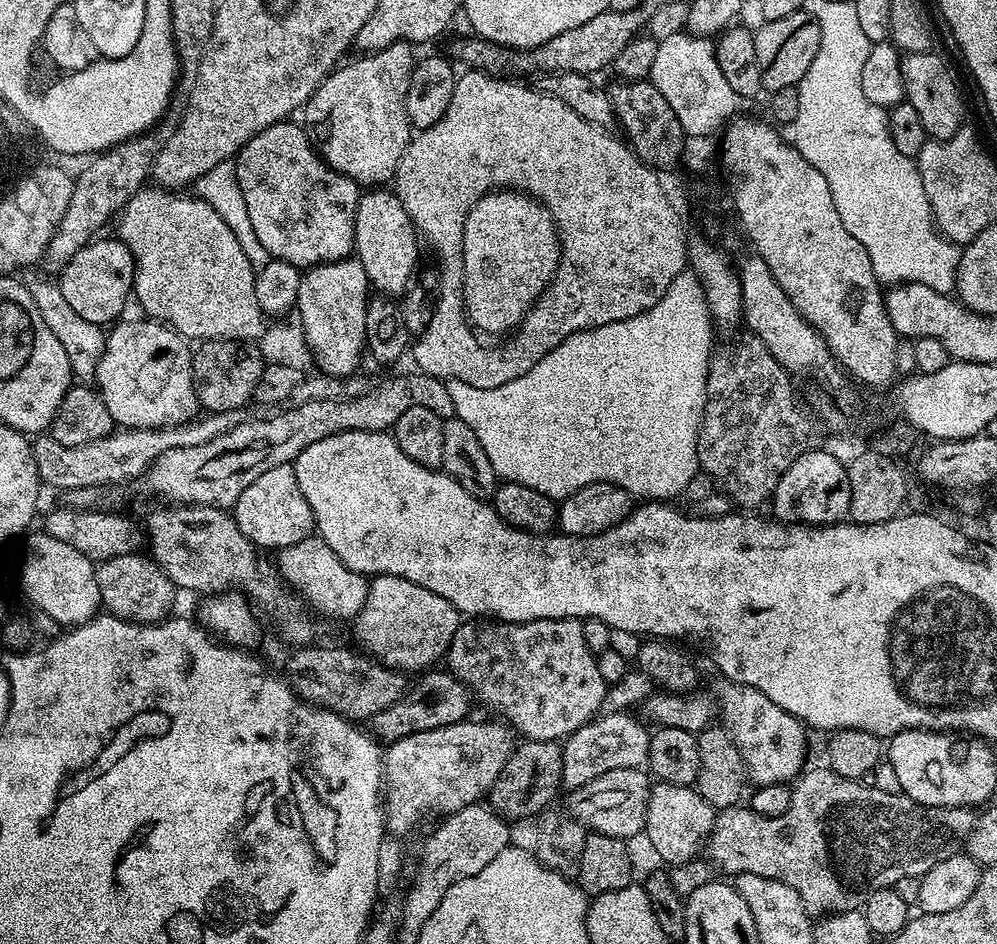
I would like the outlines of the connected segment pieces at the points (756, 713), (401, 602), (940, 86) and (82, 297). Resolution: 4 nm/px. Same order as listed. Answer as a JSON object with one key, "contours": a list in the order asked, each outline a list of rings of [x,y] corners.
{"contours":[[[[720,678],[717,681],[714,696],[718,701],[718,716],[742,754],[747,779],[756,786],[795,781],[805,767],[804,755],[808,752],[809,733],[805,725],[782,710],[782,706],[770,702],[766,694],[732,680]]],[[[397,576],[371,577],[366,602],[354,617],[359,647],[373,660],[405,674],[423,673],[435,660],[443,661],[461,623],[462,614],[446,598]]],[[[936,50],[907,53],[900,61],[900,69],[904,83],[904,100],[914,106],[915,112],[922,117],[922,126],[926,126],[931,139],[949,140],[955,132],[965,127],[964,96],[960,93],[960,84]]],[[[93,239],[92,243],[78,250],[78,254],[70,258],[70,262],[66,262],[66,266],[58,273],[58,283],[66,303],[80,317],[86,318],[86,322],[108,326],[121,319],[120,311],[127,306],[128,300],[130,304],[130,297],[134,292],[132,283],[136,273],[136,263],[134,254],[124,245],[123,240],[100,239]]]]}

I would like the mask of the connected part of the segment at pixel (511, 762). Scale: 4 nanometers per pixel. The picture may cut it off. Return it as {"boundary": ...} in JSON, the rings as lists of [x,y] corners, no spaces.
{"boundary":[[[524,740],[512,749],[498,782],[488,791],[486,800],[498,815],[509,822],[515,822],[527,816],[537,816],[549,807],[548,804],[562,788],[563,747],[555,740]]]}

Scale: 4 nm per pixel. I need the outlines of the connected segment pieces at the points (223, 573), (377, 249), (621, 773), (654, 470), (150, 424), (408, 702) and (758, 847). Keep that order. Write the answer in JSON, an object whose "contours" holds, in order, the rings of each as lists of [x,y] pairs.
{"contours":[[[[201,504],[156,507],[160,508],[148,516],[146,548],[153,562],[171,578],[177,589],[203,594],[239,590],[249,601],[277,604],[280,608],[287,606],[285,589],[273,561],[271,564],[260,557],[263,555],[256,545],[238,530],[231,511]]],[[[376,186],[361,195],[354,218],[354,256],[362,262],[368,283],[377,293],[400,298],[408,291],[414,280],[412,275],[416,272],[416,263],[420,260],[416,240],[416,227],[412,225],[410,214],[406,214],[406,206],[398,202],[395,191]]],[[[639,768],[606,770],[606,774],[598,774],[598,778],[567,793],[566,811],[585,829],[628,842],[631,836],[639,837],[643,833],[649,791],[650,776],[647,771]]],[[[685,270],[678,274],[678,278],[674,278],[674,282],[670,282],[670,290],[666,290],[666,294],[662,294],[662,298],[654,306],[650,306],[650,310],[646,310],[642,314],[638,314],[634,318],[626,318],[618,322],[610,322],[606,326],[598,326],[597,328],[587,328],[581,332],[570,334],[570,338],[566,338],[566,342],[562,342],[558,346],[554,346],[554,350],[550,350],[542,358],[542,362],[538,362],[535,366],[530,366],[530,370],[526,370],[526,374],[522,374],[522,378],[514,378],[514,382],[506,382],[506,386],[494,386],[493,388],[479,388],[478,386],[470,386],[466,382],[458,382],[457,380],[447,381],[455,419],[466,422],[466,426],[470,426],[470,430],[474,430],[474,434],[478,434],[478,442],[482,442],[482,450],[486,450],[486,458],[490,458],[490,466],[494,466],[497,477],[504,482],[518,482],[522,486],[530,486],[530,490],[538,490],[538,494],[546,494],[554,501],[561,502],[568,496],[574,494],[578,490],[582,490],[584,486],[590,486],[591,483],[612,483],[614,486],[621,487],[622,490],[629,493],[632,498],[643,498],[648,502],[668,502],[673,498],[679,497],[686,490],[690,478],[694,478],[694,474],[700,468],[698,462],[698,454],[696,453],[696,439],[698,438],[698,430],[700,429],[700,419],[704,413],[704,403],[708,395],[706,394],[706,382],[708,381],[708,363],[714,351],[714,343],[712,344],[712,332],[714,333],[714,325],[712,315],[708,312],[708,303],[704,297],[704,291],[700,285],[700,279],[696,273],[691,270]]],[[[151,318],[121,319],[107,333],[94,381],[113,425],[133,428],[171,428],[197,415],[192,352],[185,337]]],[[[447,670],[436,671],[425,671],[417,679],[421,680],[417,684],[415,681],[405,691],[403,698],[394,702],[394,706],[386,706],[386,710],[382,710],[372,717],[370,728],[373,729],[371,728],[371,731],[381,741],[391,742],[415,732],[425,732],[435,728],[445,728],[451,724],[459,724],[461,720],[469,715],[468,696],[470,700],[470,689],[457,676],[453,676],[451,672]]],[[[827,766],[810,768],[791,785],[792,805],[786,814],[766,818],[754,814],[748,806],[721,808],[706,845],[707,859],[719,871],[721,868],[731,874],[758,874],[767,880],[786,882],[786,886],[798,890],[798,898],[802,898],[809,917],[851,912],[859,909],[874,890],[899,885],[899,880],[907,876],[923,876],[930,866],[938,866],[942,858],[961,851],[976,825],[978,816],[972,808],[927,808],[909,796],[886,794],[861,781],[842,778]]]]}

